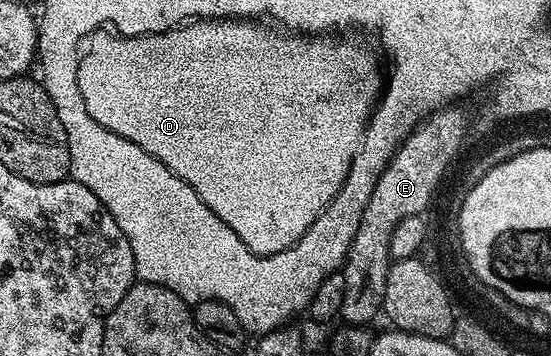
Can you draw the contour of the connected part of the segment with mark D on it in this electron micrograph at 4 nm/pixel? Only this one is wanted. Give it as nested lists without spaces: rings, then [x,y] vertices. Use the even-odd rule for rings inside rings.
[[[208,18],[190,20],[172,30],[147,34],[141,38],[123,36],[117,32],[95,32],[89,35],[90,47],[87,50],[85,47],[78,60],[80,96],[84,96],[84,108],[88,108],[88,116],[92,116],[94,125],[116,132],[119,139],[132,143],[135,148],[160,160],[160,164],[180,176],[180,180],[184,180],[184,184],[188,184],[196,196],[200,196],[200,200],[204,200],[204,204],[208,204],[208,208],[212,208],[212,212],[220,216],[220,220],[228,224],[232,232],[236,232],[239,243],[249,253],[260,255],[284,252],[290,246],[295,246],[300,236],[304,236],[307,228],[320,216],[323,208],[337,196],[348,176],[366,124],[384,90],[384,74],[378,71],[379,55],[374,55],[368,47],[349,42],[346,36],[339,37],[342,38],[339,42],[333,42],[330,36],[299,36],[294,32],[269,34],[262,26],[265,25],[254,20]]]

